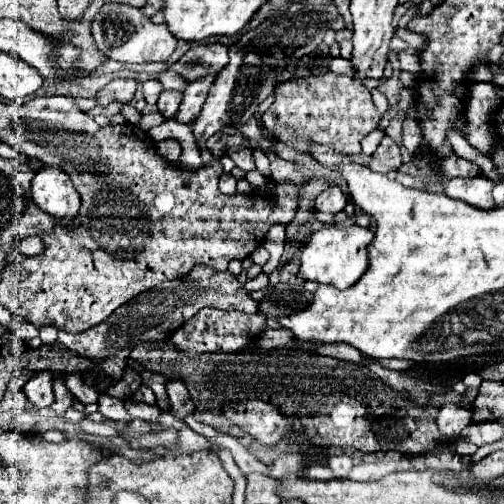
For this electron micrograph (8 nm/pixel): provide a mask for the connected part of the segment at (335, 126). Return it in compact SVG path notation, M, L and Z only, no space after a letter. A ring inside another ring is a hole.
M326 73L324 77L312 75L300 77L298 81L290 79L278 83L276 99L264 113L262 124L272 137L296 151L304 151L316 143L338 153L352 155L360 153L360 141L378 127L380 119L382 113L376 109L370 91L362 83L350 77Z

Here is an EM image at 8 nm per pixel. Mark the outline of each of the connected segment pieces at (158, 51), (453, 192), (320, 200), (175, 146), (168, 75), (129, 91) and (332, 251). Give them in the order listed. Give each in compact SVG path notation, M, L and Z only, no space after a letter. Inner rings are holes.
M106 3L94 17L92 21L92 35L98 45L98 49L108 55L114 61L124 61L124 63L158 63L166 61L176 45L178 39L170 33L166 23L152 23L150 17L142 13L142 9L136 9L132 5L122 5L122 3Z
M482 173L476 177L468 177L468 179L442 177L440 183L444 187L444 193L452 199L460 199L464 203L478 207L478 209L492 209L494 207L492 189L496 183Z
M330 187L316 197L314 209L324 211L324 213L338 213L344 209L346 201L348 201L348 197L342 193L340 187Z
M166 139L166 141L158 143L156 147L158 147L158 153L160 153L164 159L168 159L168 161L178 161L178 159L180 159L182 149L180 149L180 143L178 143L176 139Z
M170 69L160 73L160 81L162 81L164 89L178 89L178 91L186 89L186 81L180 75L176 75L174 71L170 71Z
M114 79L110 85L106 85L98 93L98 101L100 101L100 105L108 105L110 101L128 103L128 101L134 99L136 89L138 89L138 81L136 79Z
M328 225L328 227L322 227L320 231L314 231L304 247L298 277L306 281L310 279L318 283L336 285L338 289L348 289L366 273L370 265L368 245L372 243L372 239L374 239L374 233L360 225L352 225L348 229L338 227L338 225Z

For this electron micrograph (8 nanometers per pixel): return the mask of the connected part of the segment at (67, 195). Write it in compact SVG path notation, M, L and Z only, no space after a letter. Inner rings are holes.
M42 167L36 171L32 179L32 199L42 211L64 223L70 223L80 207L80 197L60 167Z

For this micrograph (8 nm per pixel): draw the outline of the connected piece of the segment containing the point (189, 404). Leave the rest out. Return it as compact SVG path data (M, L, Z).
M176 379L168 381L166 389L168 389L168 397L170 397L172 411L174 411L178 417L184 417L184 415L188 415L188 413L194 411L194 401L190 399L190 393L188 393L186 383L184 383L182 379L180 379L180 381L176 381Z

